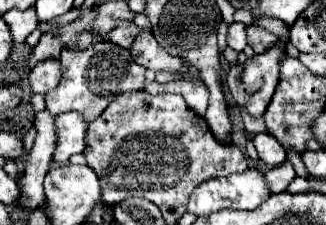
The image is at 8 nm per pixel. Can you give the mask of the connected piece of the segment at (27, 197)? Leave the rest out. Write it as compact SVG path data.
M50 111L36 113L34 119L36 139L34 147L24 159L24 175L20 175L20 201L16 205L36 209L44 203L44 177L52 167L52 155L56 151L56 115Z

